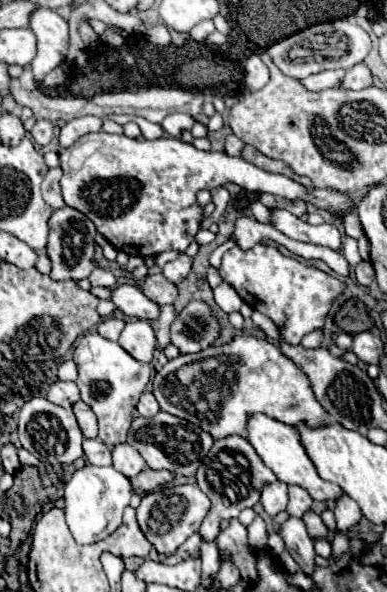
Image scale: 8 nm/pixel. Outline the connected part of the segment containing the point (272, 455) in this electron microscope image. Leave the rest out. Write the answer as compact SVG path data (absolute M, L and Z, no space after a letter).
M255 414L249 418L247 430L249 430L249 444L257 450L259 458L265 462L265 466L269 466L275 472L275 476L281 482L297 484L297 486L305 488L309 492L309 496L313 500L319 500L319 502L329 502L329 500L337 502L345 494L337 484L331 484L331 482L325 482L323 478L319 478L315 464L307 456L305 446L301 444L301 436L299 436L297 428L287 426L279 420L273 420L265 414Z

